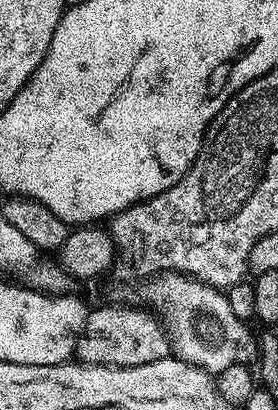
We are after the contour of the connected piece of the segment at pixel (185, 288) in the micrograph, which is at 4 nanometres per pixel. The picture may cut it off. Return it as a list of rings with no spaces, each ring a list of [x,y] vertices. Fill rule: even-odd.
[[[167,272],[142,280],[136,289],[136,304],[156,314],[161,324],[165,326],[165,332],[169,334],[172,352],[181,360],[204,369],[210,375],[220,375],[232,365],[249,365],[252,362],[253,352],[257,349],[256,343],[253,342],[253,333],[249,330],[250,326],[239,320],[235,311],[231,311],[231,303],[222,290],[212,289],[210,285],[204,285],[196,277]]]

